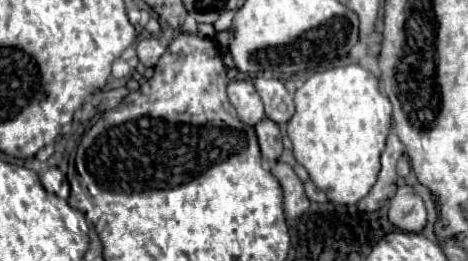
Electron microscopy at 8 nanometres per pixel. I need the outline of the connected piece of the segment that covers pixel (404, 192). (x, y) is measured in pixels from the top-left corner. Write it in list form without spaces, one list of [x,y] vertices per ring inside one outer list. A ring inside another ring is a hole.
[[[408,185],[398,187],[396,195],[390,199],[388,219],[400,231],[414,231],[420,233],[426,225],[426,207],[420,195]]]

